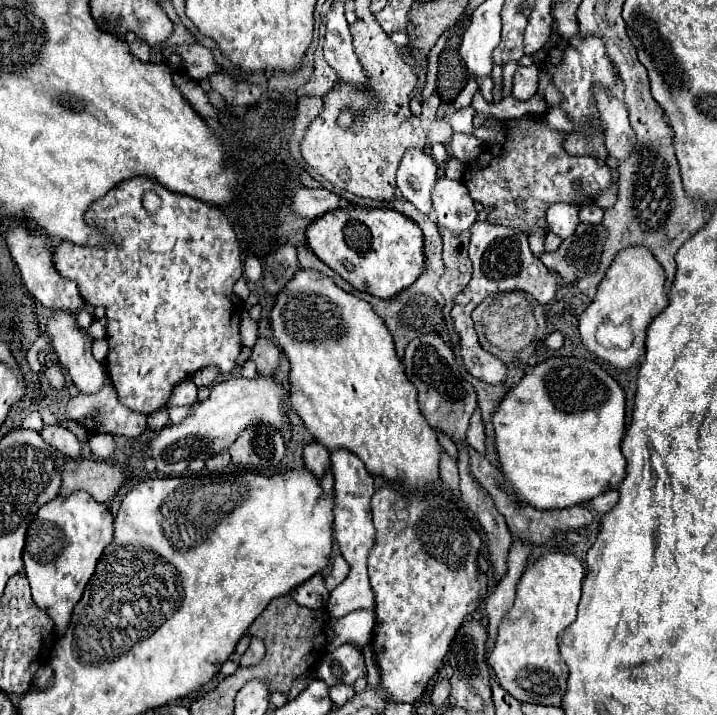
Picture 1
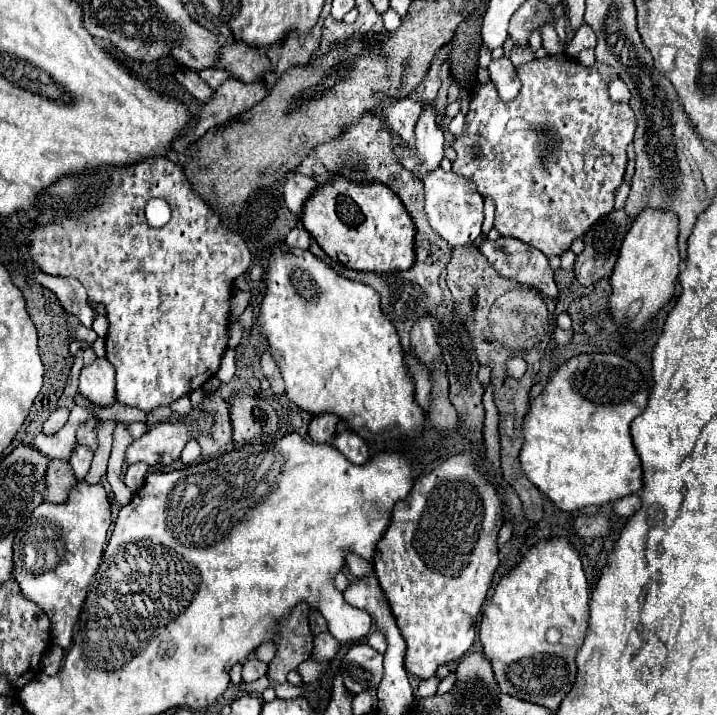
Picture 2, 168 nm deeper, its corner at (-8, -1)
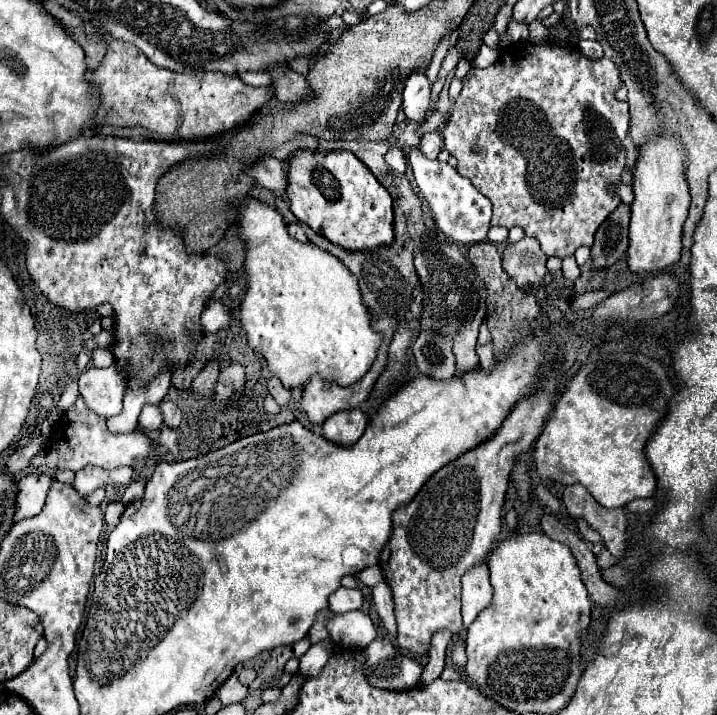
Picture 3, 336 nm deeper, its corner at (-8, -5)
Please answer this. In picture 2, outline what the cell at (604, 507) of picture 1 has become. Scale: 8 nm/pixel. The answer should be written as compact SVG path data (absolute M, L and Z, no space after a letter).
M628 495L628 497L622 497L614 503L614 511L620 517L632 517L636 513L636 509L640 509L640 497L638 495Z

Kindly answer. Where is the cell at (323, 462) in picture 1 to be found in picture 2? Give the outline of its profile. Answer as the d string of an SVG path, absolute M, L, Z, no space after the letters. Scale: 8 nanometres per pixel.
M320 413L320 415L312 415L310 419L310 439L316 443L328 443L336 431L336 423L338 417L336 413Z

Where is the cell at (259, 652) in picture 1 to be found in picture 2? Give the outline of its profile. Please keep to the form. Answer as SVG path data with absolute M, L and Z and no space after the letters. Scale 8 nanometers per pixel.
M248 659L248 661L244 663L244 669L242 669L242 681L246 681L246 683L256 681L258 677L266 675L266 671L268 671L268 665L264 665L264 663L258 661L258 659Z

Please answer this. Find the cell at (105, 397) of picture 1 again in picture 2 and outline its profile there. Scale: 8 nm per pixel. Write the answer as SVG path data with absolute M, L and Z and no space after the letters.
M56 409L50 413L50 417L44 421L42 425L42 433L44 435L50 435L50 433L56 433L66 421L68 421L68 409Z

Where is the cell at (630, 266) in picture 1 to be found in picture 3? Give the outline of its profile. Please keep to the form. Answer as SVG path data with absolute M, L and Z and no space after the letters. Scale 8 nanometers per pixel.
M654 137L644 145L634 169L634 203L628 229L628 267L632 273L650 275L680 261L680 235L690 207L690 193L684 179L684 149L678 139Z

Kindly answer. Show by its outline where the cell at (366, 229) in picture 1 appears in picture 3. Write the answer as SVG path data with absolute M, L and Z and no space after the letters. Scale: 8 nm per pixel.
M318 151L296 153L288 165L288 199L290 211L296 215L298 221L306 223L312 231L324 235L338 247L346 247L346 251L368 251L386 247L394 239L394 205L390 193L380 185L372 171L348 151L332 151L326 155Z

